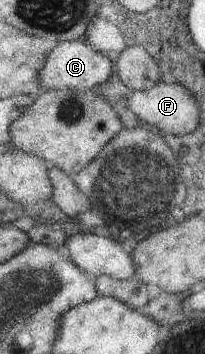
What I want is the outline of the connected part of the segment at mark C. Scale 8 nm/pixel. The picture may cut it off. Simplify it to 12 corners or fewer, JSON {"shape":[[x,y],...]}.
{"shape":[[81,40],[49,53],[43,91],[96,89],[115,65]]}

